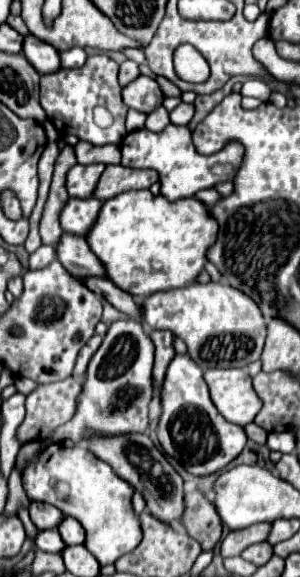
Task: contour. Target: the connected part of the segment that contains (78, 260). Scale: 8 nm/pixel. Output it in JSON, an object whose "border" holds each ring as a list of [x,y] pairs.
{"border":[[[62,234],[56,252],[58,252],[58,260],[72,276],[82,278],[82,280],[90,276],[106,278],[104,266],[100,266],[100,258],[90,250],[86,238]]]}

